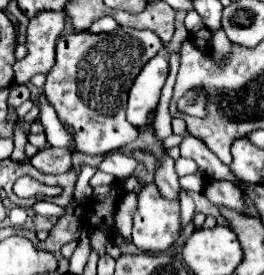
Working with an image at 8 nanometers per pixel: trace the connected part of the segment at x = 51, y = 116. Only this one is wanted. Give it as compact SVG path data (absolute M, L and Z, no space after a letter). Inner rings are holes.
M43 92L37 98L37 106L41 110L41 122L45 126L45 136L47 136L49 145L52 147L68 147L75 152L75 144L73 144L71 136L65 132L63 124L57 118L55 108L51 106L51 102L47 100L47 96Z

